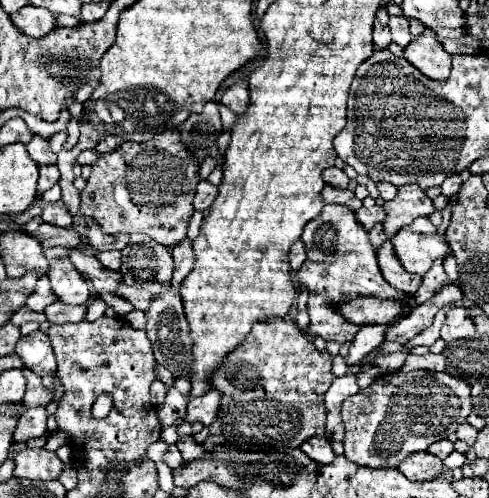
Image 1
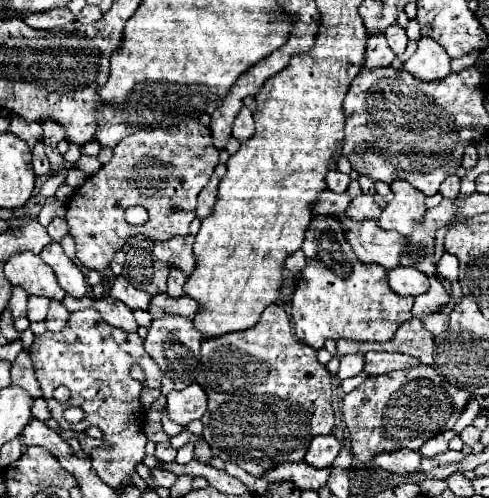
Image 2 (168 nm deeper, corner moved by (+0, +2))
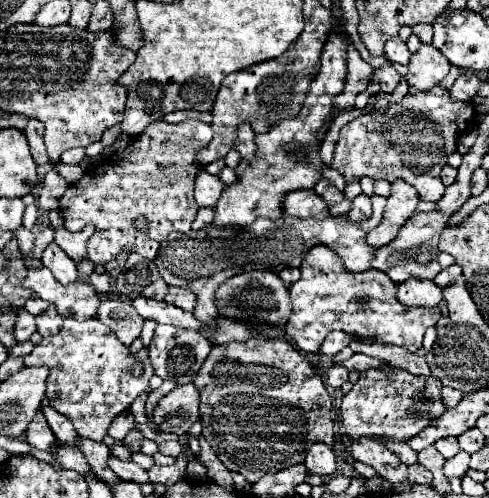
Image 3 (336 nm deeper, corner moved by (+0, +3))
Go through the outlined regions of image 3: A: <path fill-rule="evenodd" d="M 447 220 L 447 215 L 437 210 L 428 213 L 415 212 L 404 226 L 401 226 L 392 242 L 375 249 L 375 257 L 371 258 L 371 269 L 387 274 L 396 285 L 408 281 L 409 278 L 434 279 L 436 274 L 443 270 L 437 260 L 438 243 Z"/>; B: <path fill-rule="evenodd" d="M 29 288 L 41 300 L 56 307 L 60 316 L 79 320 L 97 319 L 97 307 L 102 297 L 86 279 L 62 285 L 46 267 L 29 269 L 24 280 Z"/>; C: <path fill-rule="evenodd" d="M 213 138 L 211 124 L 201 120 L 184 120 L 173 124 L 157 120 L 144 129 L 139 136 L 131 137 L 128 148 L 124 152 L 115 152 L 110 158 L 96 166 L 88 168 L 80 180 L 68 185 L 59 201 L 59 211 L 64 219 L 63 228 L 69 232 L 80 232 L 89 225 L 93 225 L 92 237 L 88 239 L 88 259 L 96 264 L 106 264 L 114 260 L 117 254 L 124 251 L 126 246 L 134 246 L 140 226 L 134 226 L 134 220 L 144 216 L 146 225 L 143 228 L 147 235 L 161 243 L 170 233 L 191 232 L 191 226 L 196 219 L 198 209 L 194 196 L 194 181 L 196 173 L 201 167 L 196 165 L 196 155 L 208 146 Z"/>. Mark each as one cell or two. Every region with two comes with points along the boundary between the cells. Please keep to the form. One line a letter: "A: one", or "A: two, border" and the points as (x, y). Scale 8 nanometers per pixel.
A: one
B: one
C: one

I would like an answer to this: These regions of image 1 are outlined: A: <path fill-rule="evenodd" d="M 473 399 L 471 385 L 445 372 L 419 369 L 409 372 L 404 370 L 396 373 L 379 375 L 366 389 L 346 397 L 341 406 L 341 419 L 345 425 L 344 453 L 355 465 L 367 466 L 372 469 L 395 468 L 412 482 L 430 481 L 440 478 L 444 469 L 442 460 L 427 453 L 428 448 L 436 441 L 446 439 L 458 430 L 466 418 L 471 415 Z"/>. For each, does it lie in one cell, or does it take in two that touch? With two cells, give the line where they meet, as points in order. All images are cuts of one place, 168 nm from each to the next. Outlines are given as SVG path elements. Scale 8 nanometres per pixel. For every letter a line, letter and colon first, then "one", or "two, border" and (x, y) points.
A: two, border (426, 451), (409, 453), (395, 468)

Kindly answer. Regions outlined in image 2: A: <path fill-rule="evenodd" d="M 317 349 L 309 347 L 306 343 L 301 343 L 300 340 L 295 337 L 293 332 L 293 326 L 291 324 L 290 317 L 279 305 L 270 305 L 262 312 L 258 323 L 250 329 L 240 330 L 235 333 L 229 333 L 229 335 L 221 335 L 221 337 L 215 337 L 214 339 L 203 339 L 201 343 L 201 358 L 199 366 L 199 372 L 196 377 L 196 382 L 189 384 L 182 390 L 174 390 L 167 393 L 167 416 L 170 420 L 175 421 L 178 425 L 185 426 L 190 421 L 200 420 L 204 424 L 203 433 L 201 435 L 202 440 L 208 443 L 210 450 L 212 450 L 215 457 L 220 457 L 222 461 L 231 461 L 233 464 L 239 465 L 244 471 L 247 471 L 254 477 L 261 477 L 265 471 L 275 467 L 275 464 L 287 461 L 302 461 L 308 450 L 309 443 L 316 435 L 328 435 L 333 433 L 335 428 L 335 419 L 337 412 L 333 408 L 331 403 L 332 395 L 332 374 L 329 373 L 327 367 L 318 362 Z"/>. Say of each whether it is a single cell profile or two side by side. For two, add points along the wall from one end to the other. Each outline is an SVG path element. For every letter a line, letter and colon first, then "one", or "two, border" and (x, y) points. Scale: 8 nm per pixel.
A: two, border (196, 381), (204, 391), (207, 399), (206, 409), (201, 418)

